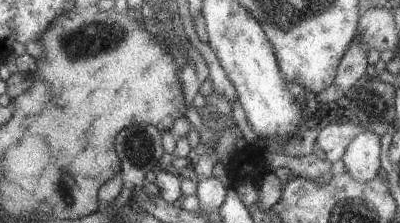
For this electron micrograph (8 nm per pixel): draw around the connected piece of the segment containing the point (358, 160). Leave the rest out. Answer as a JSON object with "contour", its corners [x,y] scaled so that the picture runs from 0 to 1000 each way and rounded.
{"contour":[[[905,587],[870,646],[853,704],[865,767],[893,812],[935,803],[950,767],[953,610],[925,587]]]}

